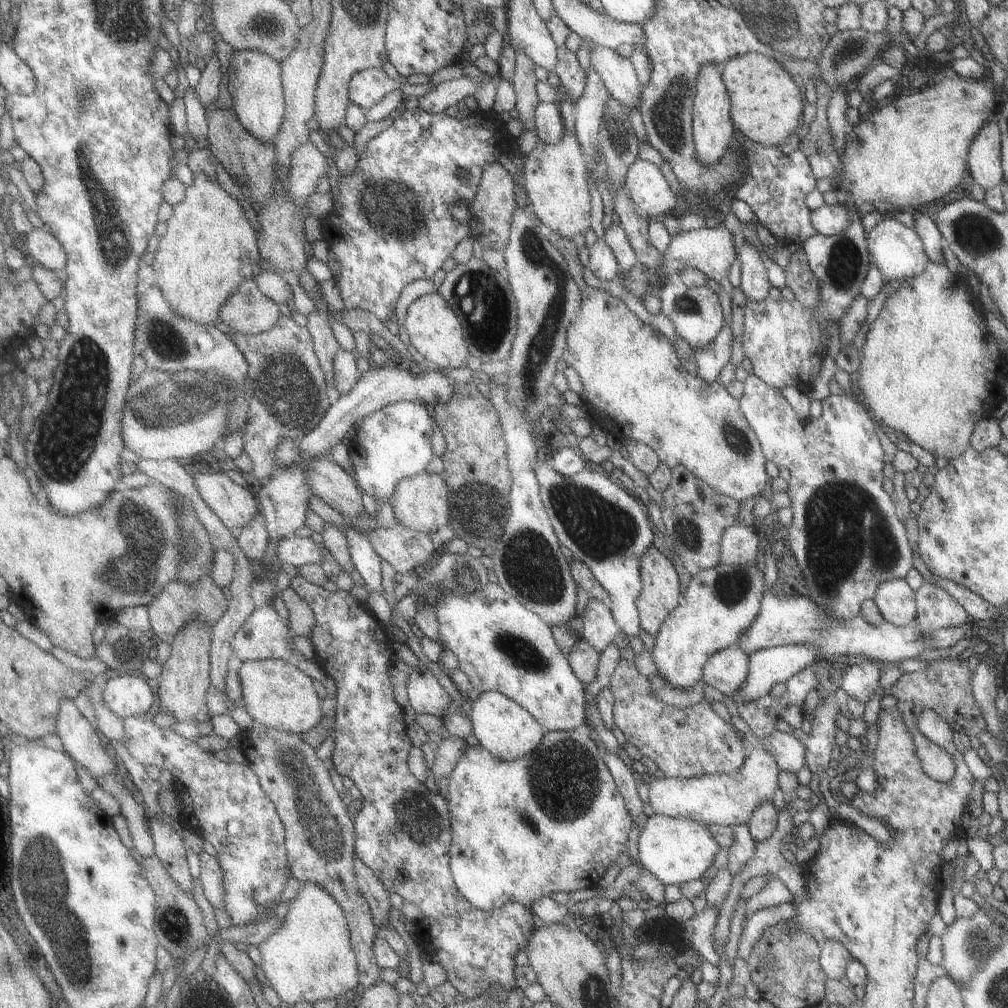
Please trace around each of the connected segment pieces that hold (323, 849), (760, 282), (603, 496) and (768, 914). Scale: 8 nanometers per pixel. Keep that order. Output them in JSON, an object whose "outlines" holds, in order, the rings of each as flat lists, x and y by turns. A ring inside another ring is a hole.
{"outlines":[[[256,720,251,729,244,732,239,743,285,822,293,876,300,882,314,880,338,898,349,917,362,989,378,985,382,982,382,968,375,954,378,927,357,878,357,828,354,816,350,816,346,802,336,788,336,780,332,778,330,769,335,767,335,763,332,759,322,760,316,748,302,740,302,735,272,728]],[[746,238,744,239,745,242,736,256,742,266,739,288,750,300,759,302,769,297,770,288,773,287,769,282,761,252,752,242]],[[537,461,536,480,540,485,542,504,550,518,559,545,572,551,573,556,590,568,594,579,608,592,612,608,613,620,620,631,631,636,639,635,641,626,636,610,636,598,642,592,640,577,640,560,648,548,653,546,654,532,652,532,649,512,642,502,631,491,624,490,618,482,599,468,588,466,573,476,563,476,556,470,549,468,547,461]],[[782,903,778,906,760,909,744,923,742,934,746,935,749,941,756,942,766,928,774,926,776,922,786,921,794,917,795,913,796,907,791,903]]]}

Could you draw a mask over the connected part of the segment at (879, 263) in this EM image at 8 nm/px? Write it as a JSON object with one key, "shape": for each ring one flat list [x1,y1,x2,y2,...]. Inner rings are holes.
{"shape":[[885,215,879,222,866,234,867,248,871,257,872,265,880,270,880,274,886,282,902,281,913,278,922,273,928,264,928,258,924,253,924,248,920,238,914,228,907,228,892,215]]}

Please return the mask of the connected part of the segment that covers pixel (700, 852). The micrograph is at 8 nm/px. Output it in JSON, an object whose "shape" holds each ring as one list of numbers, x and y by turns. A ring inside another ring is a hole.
{"shape":[[652,815,640,830,638,838,638,860,644,870,648,870,664,886,677,885,701,879,706,870,713,866,718,842,703,823,684,817]]}

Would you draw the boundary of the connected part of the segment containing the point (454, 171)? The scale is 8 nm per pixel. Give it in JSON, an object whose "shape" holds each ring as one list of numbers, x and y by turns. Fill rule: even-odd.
{"shape":[[408,108,404,113,394,121,392,127,388,130,384,130,378,134,378,136,372,138,366,150,360,155,360,162,358,162,358,170,350,176,336,171,339,176,339,198,334,205,333,210,322,217,323,225,323,240,328,244,331,253,339,263,339,273,335,279,338,282,338,288,344,296,344,302,348,309,364,309,370,312,374,312,378,318,382,318,385,323,388,320,392,320,391,316,394,312,397,312,398,302,400,302,402,294,405,289,414,284,418,280,434,279,436,274,444,268,444,264,453,258,457,252,458,246,465,240,469,239,473,235,472,226,466,222,460,222,456,216,454,216,454,204,460,202,460,200,468,200,473,202,474,198,478,195,478,186,482,179,482,172,484,172,484,166,490,164,490,162,497,162,498,155,496,151,496,141,498,138,504,139,504,150,508,149,508,142,510,140,515,141,504,128,502,130,495,129,492,124,491,115,487,115,484,111,477,110,464,120,461,120,458,116,452,118,445,113,435,114,424,110,424,108]]}

